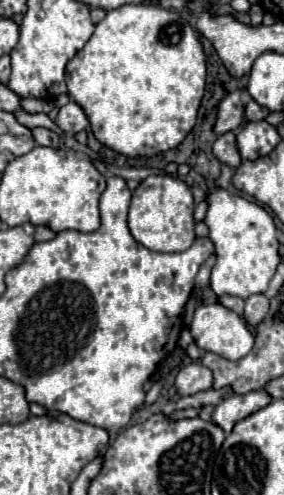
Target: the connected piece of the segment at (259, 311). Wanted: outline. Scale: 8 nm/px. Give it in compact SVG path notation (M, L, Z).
M250 295L246 299L246 307L244 307L244 317L248 321L248 325L256 327L268 313L268 299L264 295Z

